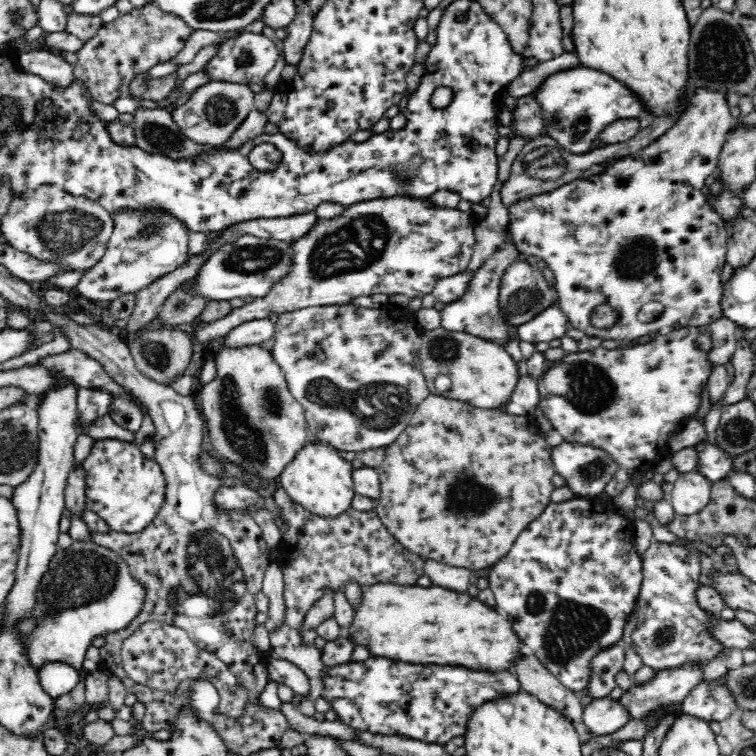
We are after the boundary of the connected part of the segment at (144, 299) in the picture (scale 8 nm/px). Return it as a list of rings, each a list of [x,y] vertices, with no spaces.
[[[202,253],[189,255],[175,269],[160,276],[147,287],[141,288],[136,295],[135,309],[129,318],[125,330],[138,332],[154,323],[156,312],[165,300],[180,287],[182,282],[190,280],[199,273],[199,268],[205,262]]]

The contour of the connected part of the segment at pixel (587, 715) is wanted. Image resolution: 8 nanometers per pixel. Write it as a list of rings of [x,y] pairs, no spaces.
[[[607,698],[592,699],[583,710],[582,720],[596,736],[612,734],[626,726],[631,719],[619,701]]]

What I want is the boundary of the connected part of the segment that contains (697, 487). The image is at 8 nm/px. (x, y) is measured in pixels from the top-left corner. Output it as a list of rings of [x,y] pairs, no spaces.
[[[698,471],[679,473],[667,497],[676,514],[690,516],[703,510],[710,498],[711,481]]]

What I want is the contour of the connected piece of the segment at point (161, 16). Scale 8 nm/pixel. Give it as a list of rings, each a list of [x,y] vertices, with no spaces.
[[[147,2],[140,8],[119,15],[112,22],[103,23],[98,34],[84,43],[77,53],[73,64],[74,76],[85,85],[90,98],[112,105],[117,98],[128,93],[130,82],[138,74],[174,58],[193,31],[182,19],[158,10],[153,2]]]

